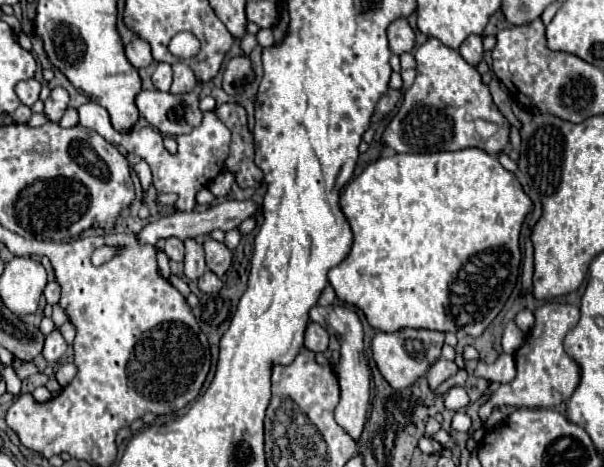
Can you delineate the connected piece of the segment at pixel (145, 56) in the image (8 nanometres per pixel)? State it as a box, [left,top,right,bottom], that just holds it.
[125,38,153,68]

